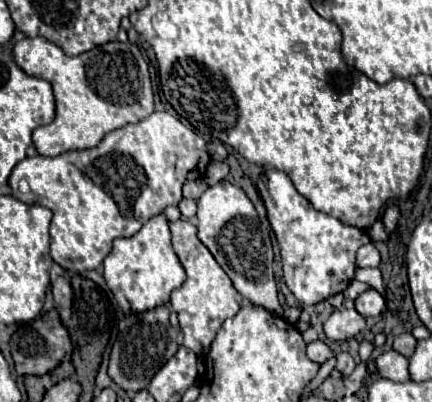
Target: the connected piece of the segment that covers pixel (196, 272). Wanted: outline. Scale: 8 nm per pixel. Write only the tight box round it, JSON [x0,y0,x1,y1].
[169,220,243,356]

